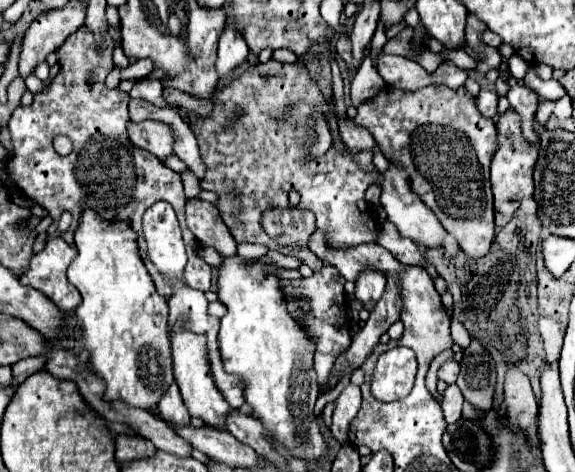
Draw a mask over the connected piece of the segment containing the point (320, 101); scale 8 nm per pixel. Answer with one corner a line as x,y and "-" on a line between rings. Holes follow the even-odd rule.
276,60
258,64
246,70
238,80
234,80
226,88
216,90
212,98
216,106
210,118
202,120
196,114
190,114
196,120
196,138
198,138
200,154
208,168
202,180
202,190
218,192
220,202
216,206
236,242
250,242
250,244
264,244
268,248
278,248
266,236
260,220
262,220
262,214
270,208
290,208
288,194
292,190
296,190
302,196
300,208
308,208
310,212
314,212
316,226
318,230
324,232
326,244
330,248
346,250
358,244
370,244
378,240
378,224
372,212
368,210
368,204
364,202
364,192
374,182
374,176
362,172
356,166
352,156
342,154
336,148
330,148
324,156
314,160
308,160
304,156
306,146
312,142
312,136
308,130
308,116
310,116
308,112
312,112
318,106
326,114
328,106
322,92
310,80
310,74
302,64
280,64
-
234,112
240,114
238,120
232,118
232,124
224,126
224,120
230,118

